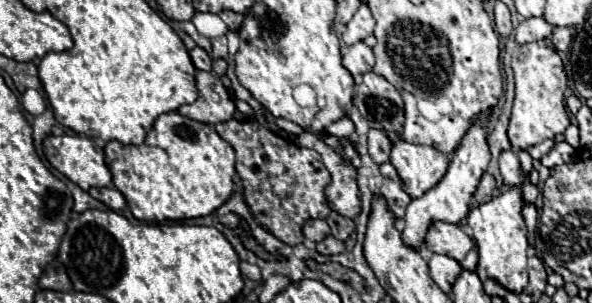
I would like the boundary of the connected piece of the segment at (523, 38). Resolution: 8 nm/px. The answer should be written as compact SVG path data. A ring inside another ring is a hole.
M527 18L523 20L517 30L515 30L515 40L519 44L525 42L539 42L539 40L547 40L551 36L553 26L545 20L545 18Z

